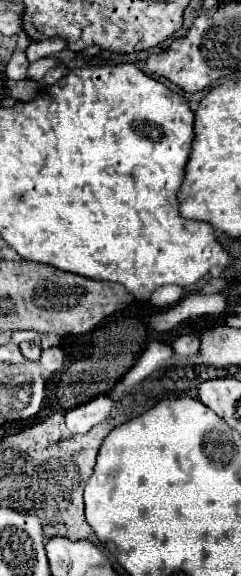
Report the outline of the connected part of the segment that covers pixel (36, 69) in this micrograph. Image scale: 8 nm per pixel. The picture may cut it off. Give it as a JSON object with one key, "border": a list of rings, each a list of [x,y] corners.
{"border":[[[53,57],[39,59],[39,61],[35,61],[35,63],[29,65],[29,79],[39,81],[39,79],[49,71],[49,69],[53,69],[53,67],[57,67],[57,65],[61,65],[59,59],[53,59]]]}

